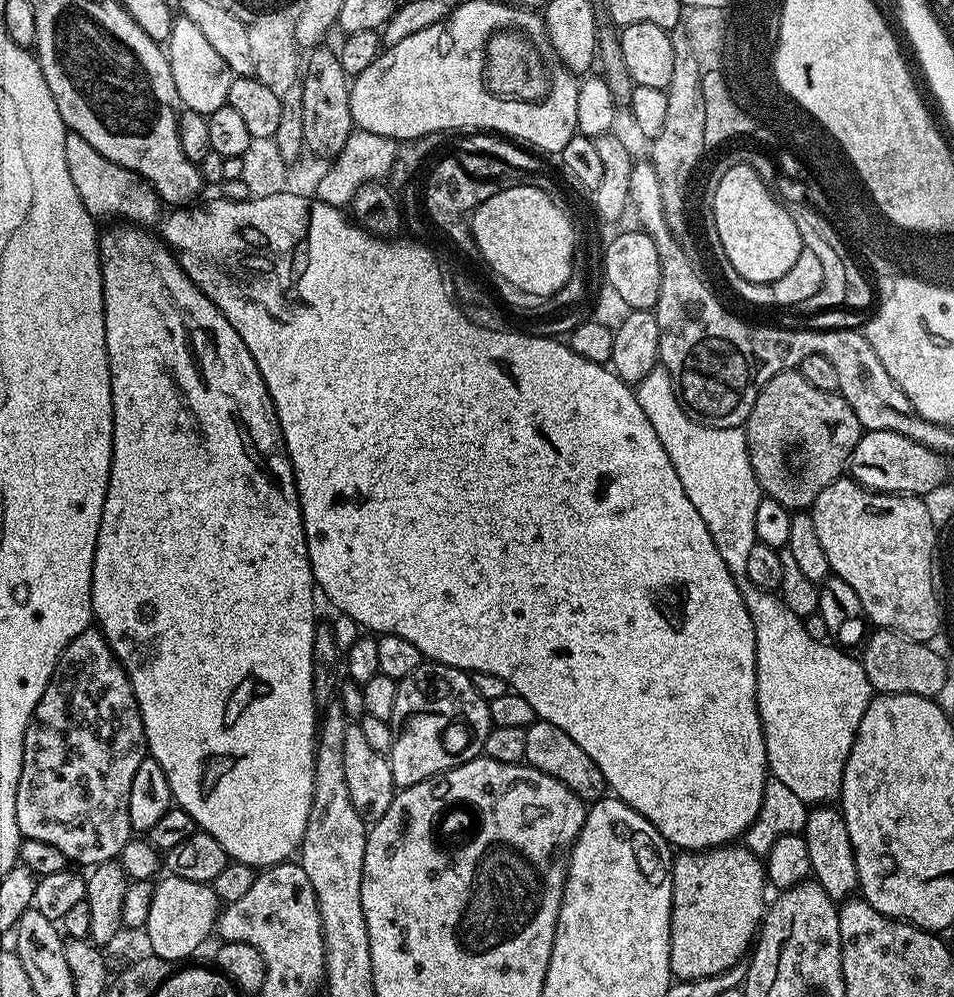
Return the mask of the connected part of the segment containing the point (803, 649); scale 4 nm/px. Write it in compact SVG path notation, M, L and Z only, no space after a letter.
M657 366L648 374L635 389L635 394L642 406L642 414L650 418L650 426L654 426L658 438L664 441L664 449L678 474L678 482L682 482L682 490L686 490L686 498L690 498L698 514L702 514L702 522L706 522L714 538L714 546L718 546L718 554L722 554L722 562L726 562L730 574L735 578L751 620L753 634L756 636L756 710L760 715L760 729L764 734L769 773L775 780L794 790L800 800L835 801L840 795L844 763L856 737L856 727L858 722L862 722L862 714L874 695L872 683L864 673L864 665L859 659L851 660L847 651L831 643L810 638L804 629L804 620L792 613L779 595L748 580L746 556L750 548L758 542L754 512L758 510L762 493L748 457L747 431L743 427L711 428L709 424L694 419L674 391L673 378L663 366Z

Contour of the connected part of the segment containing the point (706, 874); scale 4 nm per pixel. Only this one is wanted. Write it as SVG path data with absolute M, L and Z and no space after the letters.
M717 846L703 850L680 850L675 853L672 862L672 937L670 938L670 966L672 975L677 981L709 980L712 976L721 976L724 972L731 972L737 967L740 959L743 961L749 955L754 941L757 939L761 923L766 911L764 900L764 884L766 888L766 868L761 857L745 846Z

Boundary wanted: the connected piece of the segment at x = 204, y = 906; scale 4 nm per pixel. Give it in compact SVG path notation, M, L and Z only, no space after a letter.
M171 874L165 875L164 881L159 881L159 884L156 887L156 894L152 899L150 904L150 914L148 915L148 922L146 925L146 933L148 932L148 944L150 947L151 955L161 956L162 958L166 958L167 960L171 960L173 962L179 962L179 960L184 960L187 956L192 956L196 951L200 948L200 943L203 942L204 939L207 938L208 935L213 935L214 929L218 924L218 917L222 912L222 901L219 896L216 895L216 891L212 889L208 884L199 884L198 882L190 882L186 878L178 878L177 876L173 876Z

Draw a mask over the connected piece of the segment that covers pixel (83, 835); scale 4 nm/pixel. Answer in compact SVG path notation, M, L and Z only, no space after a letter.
M90 626L64 647L64 653L60 655L60 661L56 664L54 674L38 702L36 713L33 714L32 721L28 723L24 739L24 765L16 787L16 817L21 837L24 840L48 843L63 852L66 857L73 861L74 859L81 860L82 863L88 864L87 866L101 864L103 860L117 859L134 836L134 829L130 822L130 786L134 786L134 774L148 755L148 739L144 733L142 714L132 684L128 681L128 673L124 671L123 664L116 657L116 653L112 651L112 645L109 644L99 627Z

